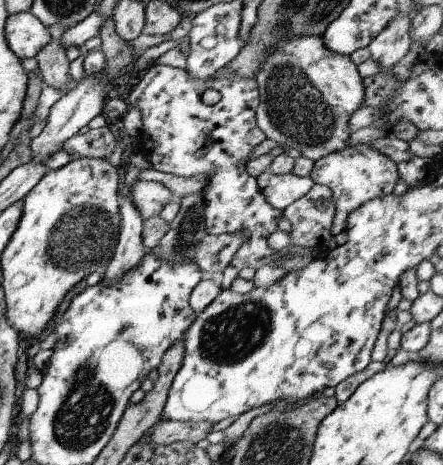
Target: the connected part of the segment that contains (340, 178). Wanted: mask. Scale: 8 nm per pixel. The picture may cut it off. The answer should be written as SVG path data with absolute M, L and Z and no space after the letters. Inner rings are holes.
M358 143L358 145L348 146L342 151L328 153L326 157L316 159L309 177L312 182L330 189L336 216L333 232L341 228L340 221L344 220L348 213L358 209L358 205L366 203L370 199L389 195L399 179L396 164L390 161L386 155L372 149L370 143Z

